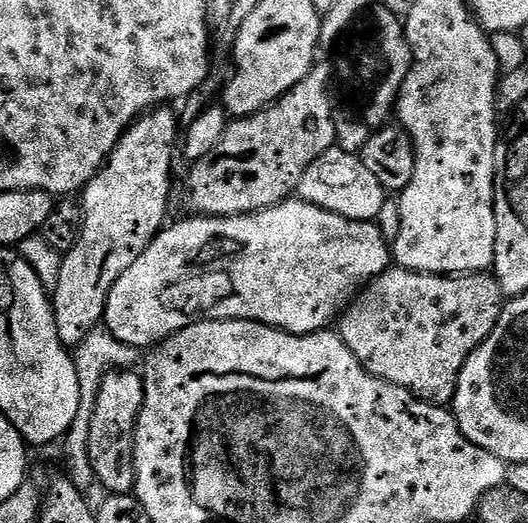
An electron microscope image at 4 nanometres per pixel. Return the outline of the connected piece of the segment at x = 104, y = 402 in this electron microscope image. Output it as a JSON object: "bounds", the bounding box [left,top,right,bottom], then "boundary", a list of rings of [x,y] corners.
{"bounds":[89,369,144,495],"boundary":[[[117,369],[102,377],[90,421],[89,459],[96,474],[95,482],[104,486],[108,495],[127,495],[135,488],[134,437],[143,400],[144,380],[135,370]]]}

